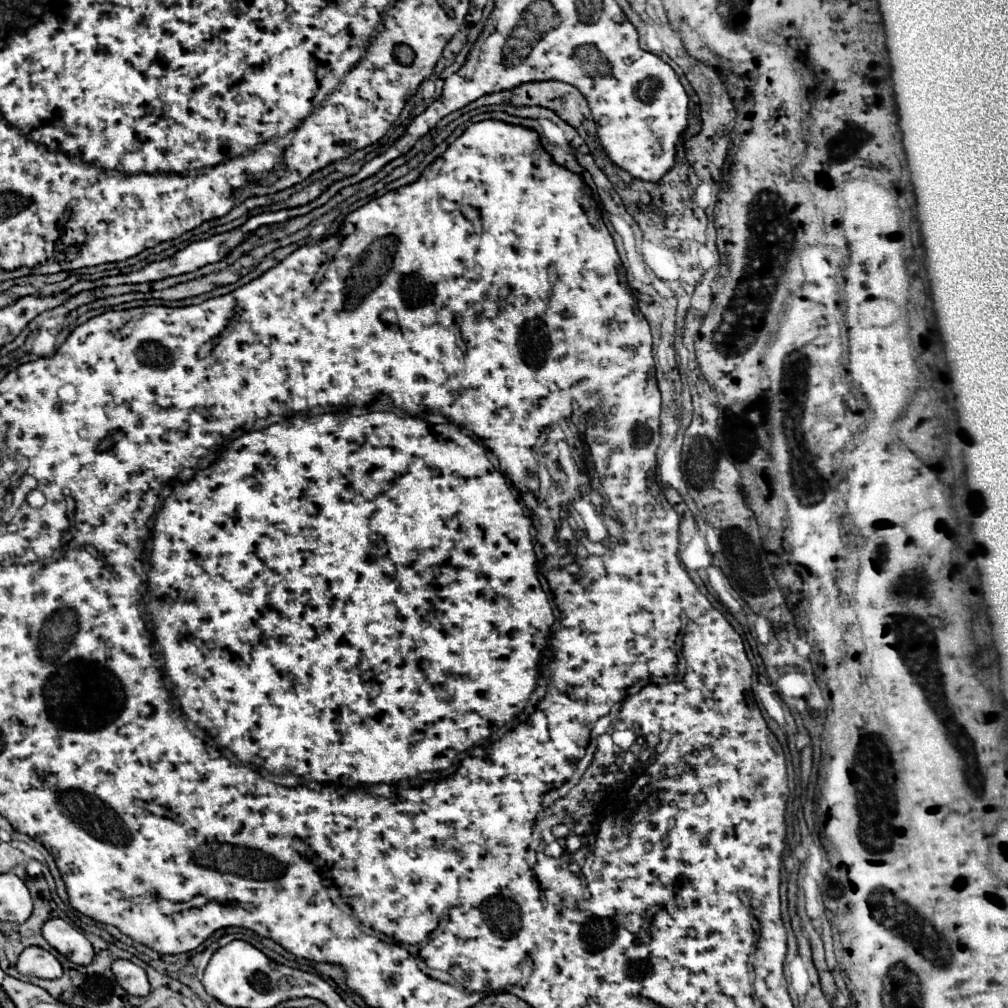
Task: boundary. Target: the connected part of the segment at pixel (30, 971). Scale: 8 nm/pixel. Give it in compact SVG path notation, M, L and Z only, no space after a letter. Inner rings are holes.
M28 946L18 956L16 970L24 976L36 976L36 978L60 978L62 966L60 962L44 948Z

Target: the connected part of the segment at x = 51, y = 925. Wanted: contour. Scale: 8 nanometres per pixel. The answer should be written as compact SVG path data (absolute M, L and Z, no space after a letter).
M52 918L48 920L48 924L44 924L42 934L46 938L46 942L58 950L62 956L66 956L70 962L74 964L82 964L88 966L94 958L94 950L92 944L86 940L86 936L78 930L74 930L68 922L60 920L60 918Z

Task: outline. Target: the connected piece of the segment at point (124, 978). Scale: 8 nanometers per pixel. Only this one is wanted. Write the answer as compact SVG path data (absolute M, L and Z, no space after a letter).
M116 960L112 964L112 972L116 982L132 996L148 996L150 994L150 982L146 978L146 972L136 966L130 960Z

